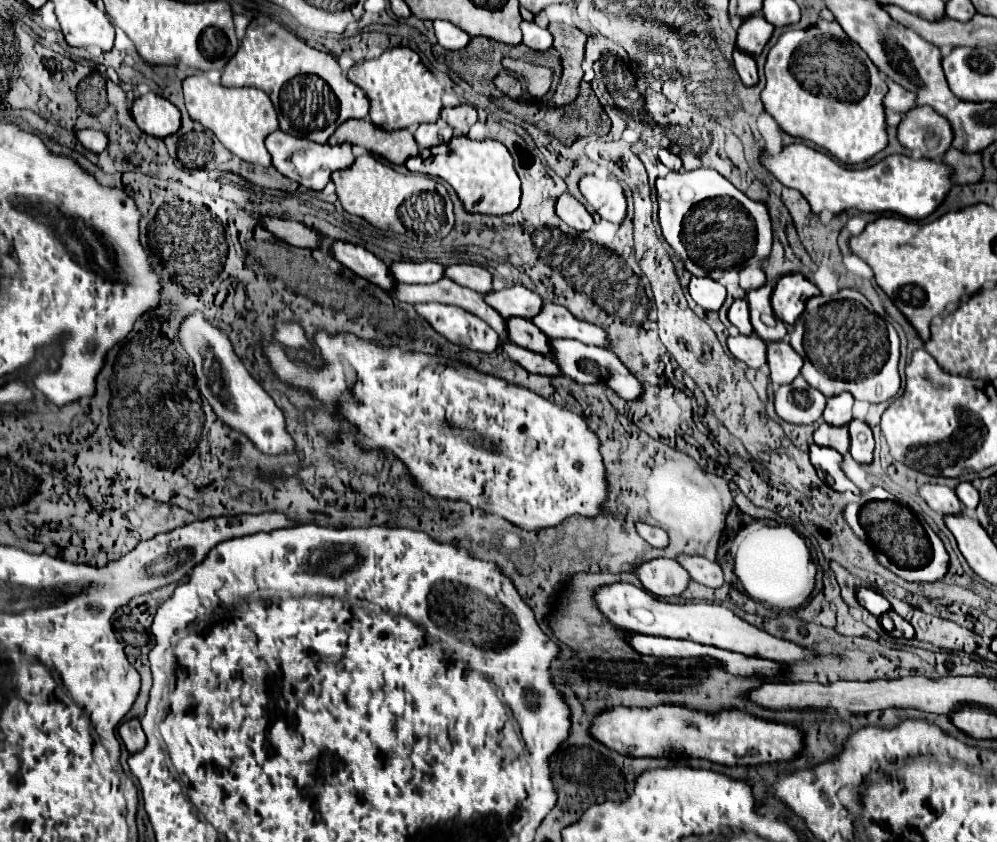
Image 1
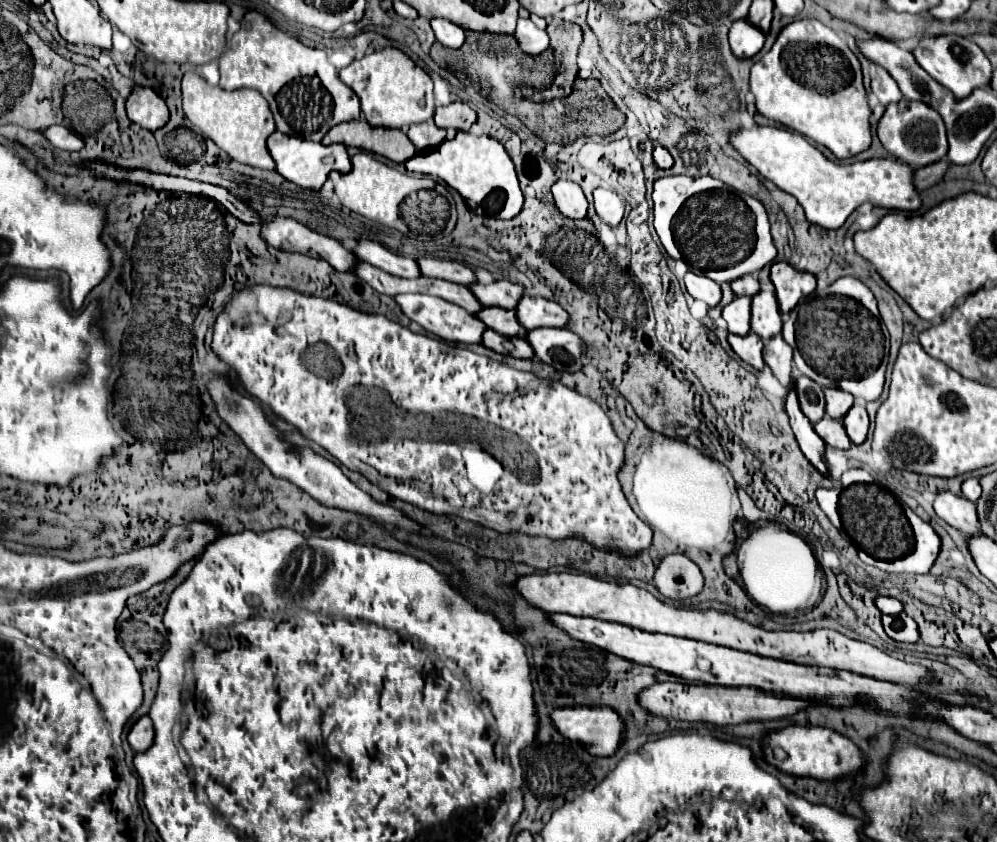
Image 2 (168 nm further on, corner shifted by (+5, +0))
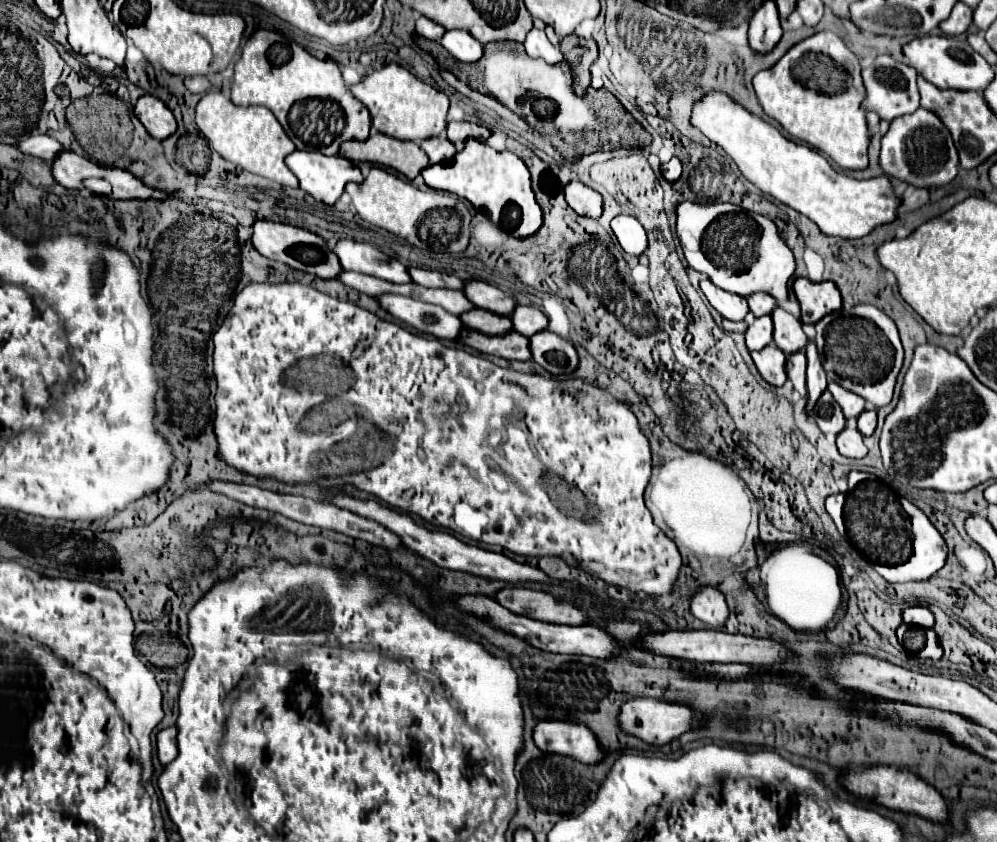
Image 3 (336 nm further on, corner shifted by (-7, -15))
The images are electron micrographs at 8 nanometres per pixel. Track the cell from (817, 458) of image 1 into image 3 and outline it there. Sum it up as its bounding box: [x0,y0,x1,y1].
[805,343,827,413]

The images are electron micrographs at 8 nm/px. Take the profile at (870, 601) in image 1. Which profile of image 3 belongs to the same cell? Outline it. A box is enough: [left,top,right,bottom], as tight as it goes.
[903,607,935,627]

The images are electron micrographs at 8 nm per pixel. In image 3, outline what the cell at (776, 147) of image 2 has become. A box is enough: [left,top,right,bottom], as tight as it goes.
[691,93,901,239]

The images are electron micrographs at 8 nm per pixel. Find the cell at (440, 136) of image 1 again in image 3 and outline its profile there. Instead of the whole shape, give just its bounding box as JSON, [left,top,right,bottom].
[421,135,457,165]

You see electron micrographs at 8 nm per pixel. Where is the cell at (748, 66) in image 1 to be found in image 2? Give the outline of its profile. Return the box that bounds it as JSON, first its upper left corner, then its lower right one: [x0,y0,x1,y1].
[729,18,765,58]

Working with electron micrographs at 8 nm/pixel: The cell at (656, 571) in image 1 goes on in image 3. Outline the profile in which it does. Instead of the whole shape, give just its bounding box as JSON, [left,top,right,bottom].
[689,587,729,627]

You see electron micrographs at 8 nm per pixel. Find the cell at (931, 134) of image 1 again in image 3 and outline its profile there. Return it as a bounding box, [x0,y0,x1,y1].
[879,109,959,187]

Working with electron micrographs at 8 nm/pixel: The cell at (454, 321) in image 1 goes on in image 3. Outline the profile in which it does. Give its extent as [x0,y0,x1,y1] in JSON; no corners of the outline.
[381,295,465,341]

